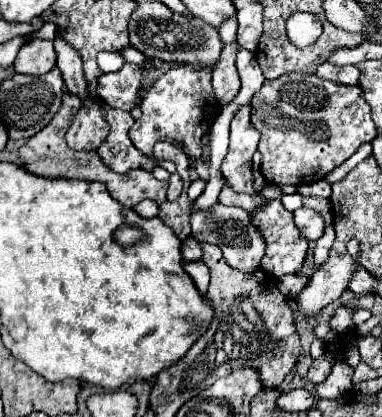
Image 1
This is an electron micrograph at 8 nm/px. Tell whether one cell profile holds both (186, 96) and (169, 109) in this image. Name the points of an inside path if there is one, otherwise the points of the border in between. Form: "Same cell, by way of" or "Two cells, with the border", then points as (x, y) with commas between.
Same cell, by way of (180, 104)

